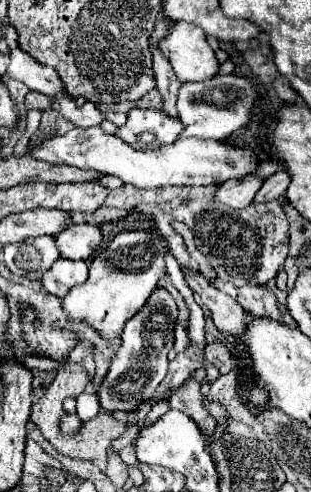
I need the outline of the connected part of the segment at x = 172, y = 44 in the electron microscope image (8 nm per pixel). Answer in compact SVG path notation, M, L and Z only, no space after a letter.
M173 21L167 35L159 41L159 51L169 59L181 83L205 81L217 73L219 61L197 25Z

